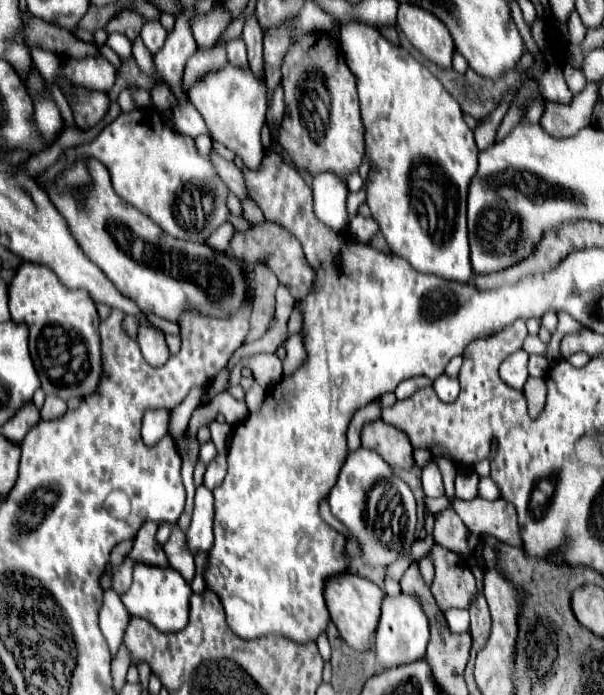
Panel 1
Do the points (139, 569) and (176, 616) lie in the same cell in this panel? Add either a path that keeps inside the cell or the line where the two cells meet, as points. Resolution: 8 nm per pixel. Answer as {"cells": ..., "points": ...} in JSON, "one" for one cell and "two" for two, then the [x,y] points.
{"cells":"one","points":[[155,600],[178,608]]}

